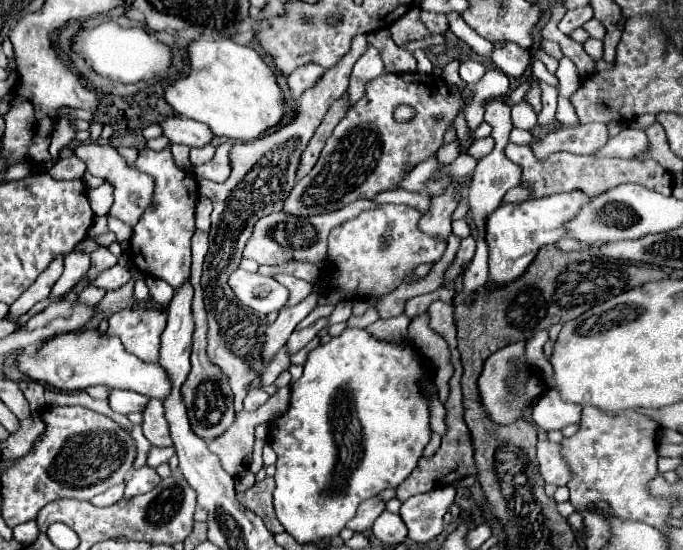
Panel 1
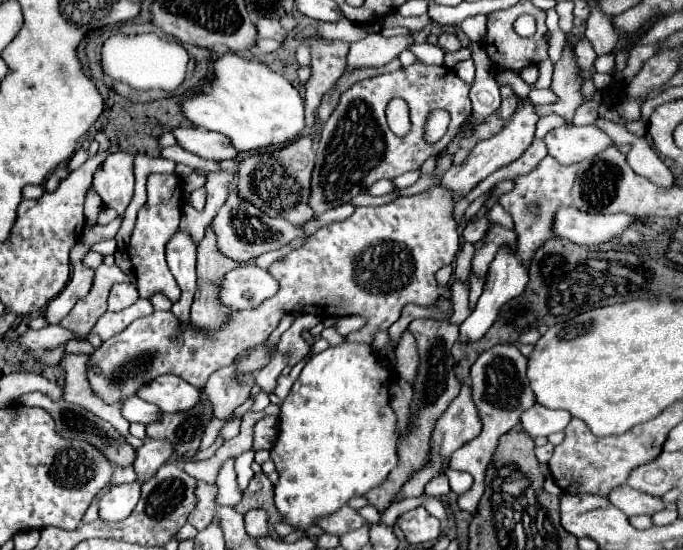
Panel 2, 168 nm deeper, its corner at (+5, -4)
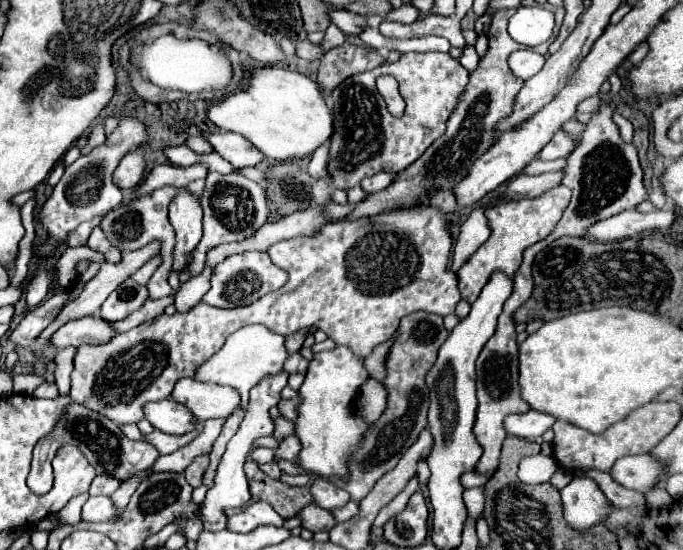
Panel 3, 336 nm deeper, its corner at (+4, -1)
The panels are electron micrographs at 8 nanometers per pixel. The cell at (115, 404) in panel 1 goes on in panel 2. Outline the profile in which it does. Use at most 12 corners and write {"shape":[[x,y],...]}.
{"shape":[[137,395],[121,401],[131,423],[155,423],[163,415],[157,405]]}

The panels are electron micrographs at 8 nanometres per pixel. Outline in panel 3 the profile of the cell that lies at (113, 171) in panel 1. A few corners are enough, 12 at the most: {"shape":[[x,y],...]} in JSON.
{"shape":[[142,152],[120,158],[112,180],[120,190],[144,178]]}

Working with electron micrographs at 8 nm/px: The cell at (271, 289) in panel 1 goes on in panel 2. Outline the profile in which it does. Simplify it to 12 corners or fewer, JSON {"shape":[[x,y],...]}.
{"shape":[[257,265],[237,267],[221,281],[221,305],[251,309],[279,289]]}

